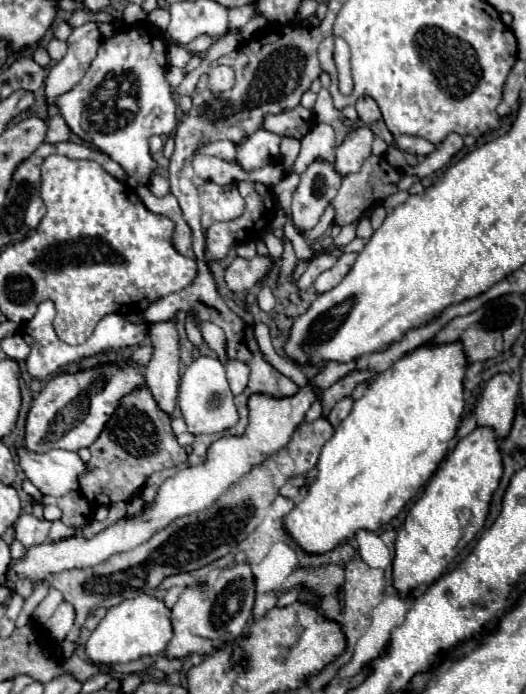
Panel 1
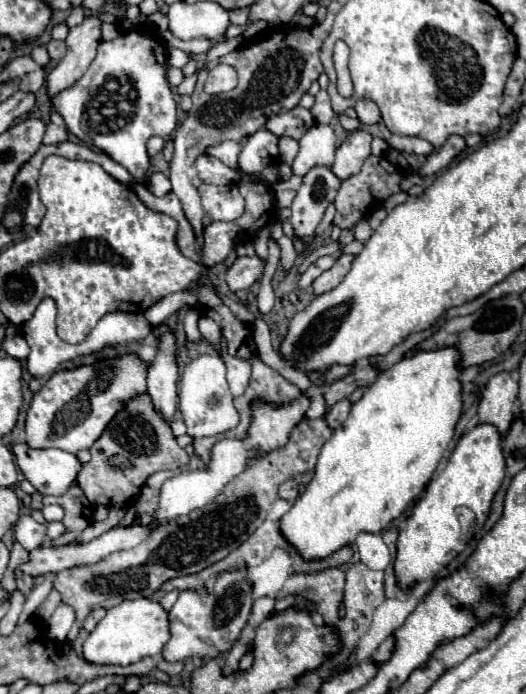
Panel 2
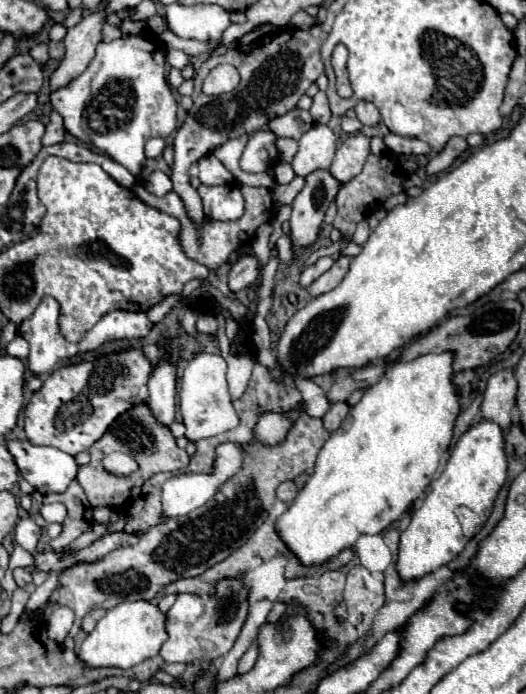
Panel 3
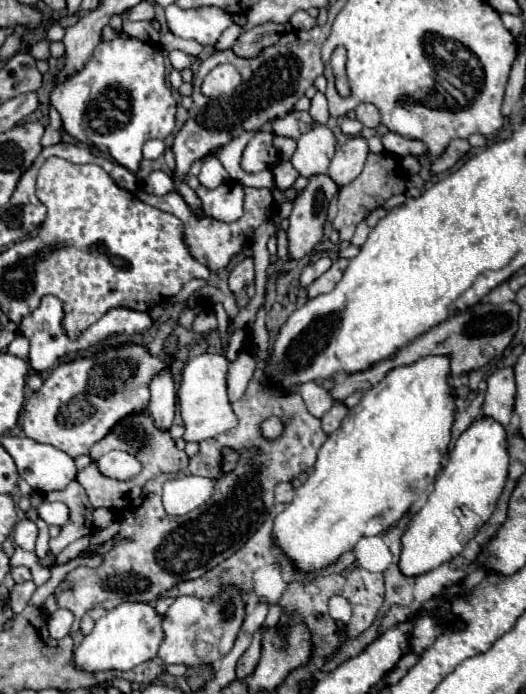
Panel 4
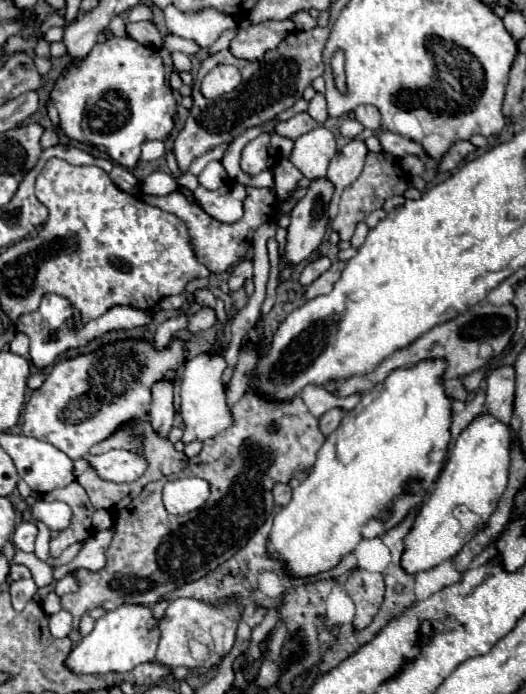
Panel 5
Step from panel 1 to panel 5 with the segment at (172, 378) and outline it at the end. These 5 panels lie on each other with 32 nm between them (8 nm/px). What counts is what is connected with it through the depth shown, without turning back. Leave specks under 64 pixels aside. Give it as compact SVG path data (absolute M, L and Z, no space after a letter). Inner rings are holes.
M160 380L152 386L152 410L150 424L160 438L168 438L174 420L174 404L172 404L172 384L168 380Z

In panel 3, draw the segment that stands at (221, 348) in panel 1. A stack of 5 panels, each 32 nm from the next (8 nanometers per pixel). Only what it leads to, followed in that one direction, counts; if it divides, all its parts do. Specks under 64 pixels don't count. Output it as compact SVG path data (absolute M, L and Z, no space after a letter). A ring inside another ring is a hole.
M201 313L198 320L196 320L196 330L202 334L216 334L216 318L211 313Z

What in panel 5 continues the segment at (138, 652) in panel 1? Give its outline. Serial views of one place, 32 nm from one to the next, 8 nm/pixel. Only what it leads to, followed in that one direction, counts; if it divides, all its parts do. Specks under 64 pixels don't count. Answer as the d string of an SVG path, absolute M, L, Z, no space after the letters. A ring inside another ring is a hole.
M120 606L116 610L106 612L94 626L94 630L84 636L68 654L66 668L70 668L74 674L108 674L108 672L130 672L138 664L152 662L156 656L156 644L160 642L160 630L158 620L152 616L150 608L146 606Z

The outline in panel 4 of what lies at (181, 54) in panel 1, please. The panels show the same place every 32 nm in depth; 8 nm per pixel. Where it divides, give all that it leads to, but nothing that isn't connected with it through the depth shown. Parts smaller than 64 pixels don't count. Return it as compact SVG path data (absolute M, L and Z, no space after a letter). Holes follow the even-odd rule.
M178 50L170 52L170 62L172 62L172 66L174 66L176 70L184 70L184 68L190 68L190 66L192 66L190 56L184 54L184 52L178 52Z

